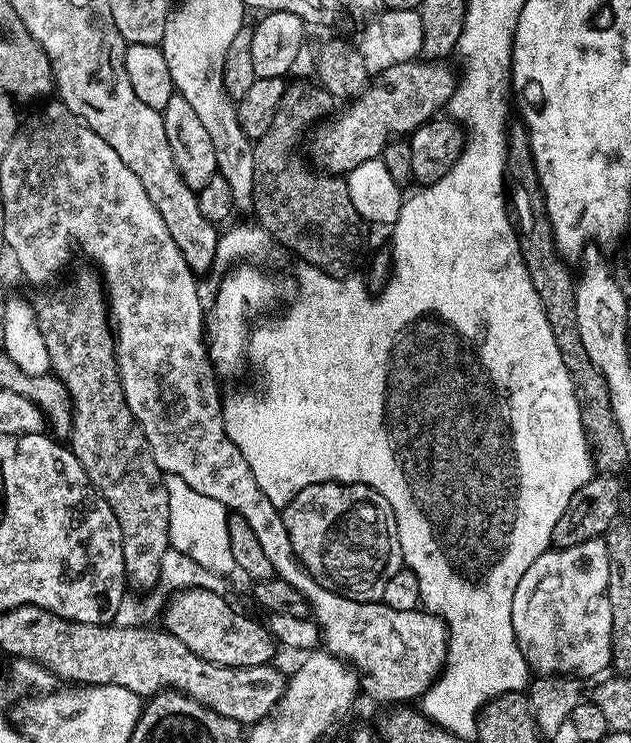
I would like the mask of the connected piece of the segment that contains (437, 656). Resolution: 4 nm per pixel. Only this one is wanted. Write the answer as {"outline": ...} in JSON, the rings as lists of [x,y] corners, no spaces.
{"outline":[[[325,588],[315,591],[309,591],[307,597],[311,619],[315,620],[320,628],[323,647],[332,656],[343,660],[345,664],[351,664],[356,669],[363,695],[368,695],[380,704],[392,704],[388,706],[412,702],[423,696],[425,690],[444,671],[444,659],[448,655],[448,627],[440,617],[423,610],[390,610],[390,606],[383,602],[351,600]]]}

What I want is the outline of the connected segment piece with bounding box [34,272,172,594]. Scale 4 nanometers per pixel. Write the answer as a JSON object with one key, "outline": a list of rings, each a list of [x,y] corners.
{"outline":[[[84,272],[72,285],[68,288],[65,296],[60,296],[57,300],[36,300],[34,307],[36,309],[36,321],[42,330],[42,338],[46,338],[46,350],[50,350],[50,358],[52,359],[52,372],[60,377],[60,380],[66,386],[66,390],[72,395],[72,435],[70,437],[70,447],[72,453],[78,458],[78,462],[82,466],[82,470],[86,470],[86,474],[90,478],[90,482],[100,492],[102,499],[110,506],[110,510],[114,510],[114,518],[118,518],[118,526],[122,530],[122,554],[124,555],[124,578],[129,589],[135,590],[137,593],[147,593],[150,588],[159,582],[160,563],[162,556],[170,547],[168,541],[168,527],[172,524],[172,504],[168,501],[168,488],[164,485],[166,481],[165,473],[160,471],[158,462],[154,462],[154,454],[148,445],[146,434],[140,428],[140,423],[134,418],[134,414],[130,410],[130,406],[126,406],[124,401],[124,391],[122,390],[122,382],[120,381],[120,371],[116,369],[116,341],[114,339],[114,328],[110,323],[110,309],[106,299],[106,288],[100,280],[92,272]]]}

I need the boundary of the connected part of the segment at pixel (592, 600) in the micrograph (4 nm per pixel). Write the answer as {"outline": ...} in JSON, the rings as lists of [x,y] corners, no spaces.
{"outline":[[[603,539],[587,540],[569,548],[553,547],[543,552],[522,574],[518,590],[514,590],[512,625],[516,645],[522,650],[529,669],[541,676],[599,677],[605,667],[611,665],[610,654],[610,602],[606,602],[606,574],[608,559]]]}

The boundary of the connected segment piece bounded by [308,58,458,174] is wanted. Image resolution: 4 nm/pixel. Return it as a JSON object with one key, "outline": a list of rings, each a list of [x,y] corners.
{"outline":[[[425,58],[407,60],[401,64],[389,63],[380,73],[375,73],[374,79],[366,89],[347,105],[345,112],[337,111],[331,118],[325,119],[315,129],[308,148],[312,151],[311,163],[319,171],[329,174],[347,174],[354,166],[362,166],[362,162],[381,159],[383,150],[393,138],[404,138],[421,128],[428,120],[433,119],[439,110],[447,109],[448,100],[456,93],[458,83],[457,73],[447,68],[447,63],[431,62]]]}

